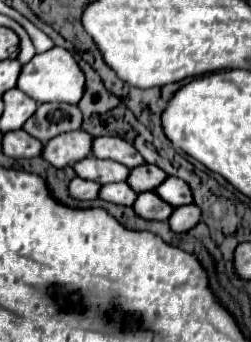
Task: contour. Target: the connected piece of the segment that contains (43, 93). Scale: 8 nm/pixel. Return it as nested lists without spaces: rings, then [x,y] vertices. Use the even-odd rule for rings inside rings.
[[[55,46],[43,54],[35,54],[35,58],[23,66],[17,88],[23,90],[33,100],[37,100],[39,104],[43,104],[43,102],[77,104],[83,96],[83,90],[85,90],[85,74],[69,50]]]

